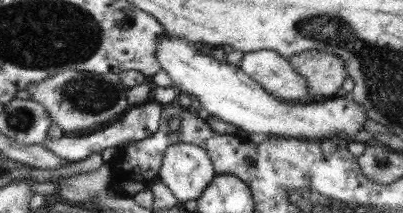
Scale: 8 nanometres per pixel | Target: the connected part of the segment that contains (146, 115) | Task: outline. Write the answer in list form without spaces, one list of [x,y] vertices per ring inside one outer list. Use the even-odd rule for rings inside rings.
[[[146,101],[144,105],[130,107],[130,109],[120,117],[118,123],[114,123],[114,125],[110,125],[110,127],[106,127],[106,129],[92,131],[92,133],[86,133],[86,135],[82,135],[82,137],[80,137],[80,135],[64,135],[64,137],[54,139],[54,141],[48,139],[48,141],[42,143],[42,145],[44,145],[48,151],[52,151],[54,155],[58,155],[60,159],[66,159],[66,161],[76,163],[76,161],[86,159],[88,155],[100,153],[100,151],[104,151],[104,149],[108,149],[108,147],[120,149],[122,143],[126,143],[126,141],[140,141],[140,139],[144,139],[144,137],[148,137],[148,135],[154,135],[154,133],[158,131],[158,127],[160,127],[162,109],[164,109],[164,105],[160,105],[158,101]]]

